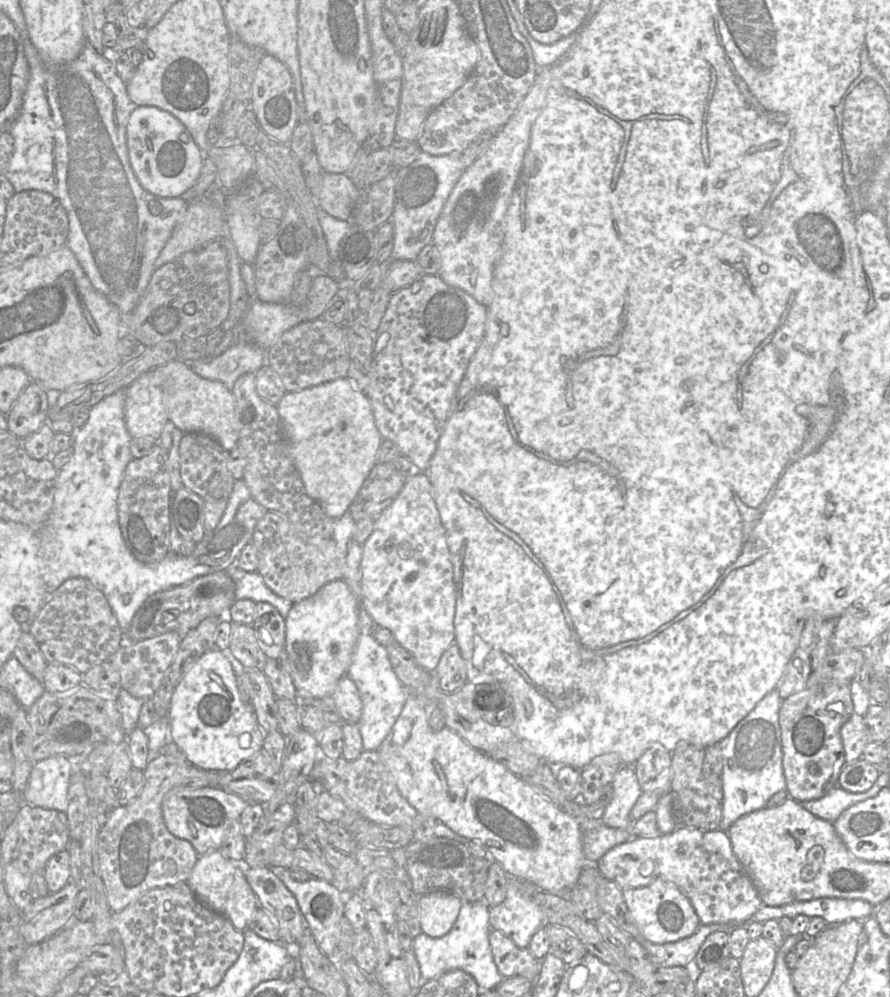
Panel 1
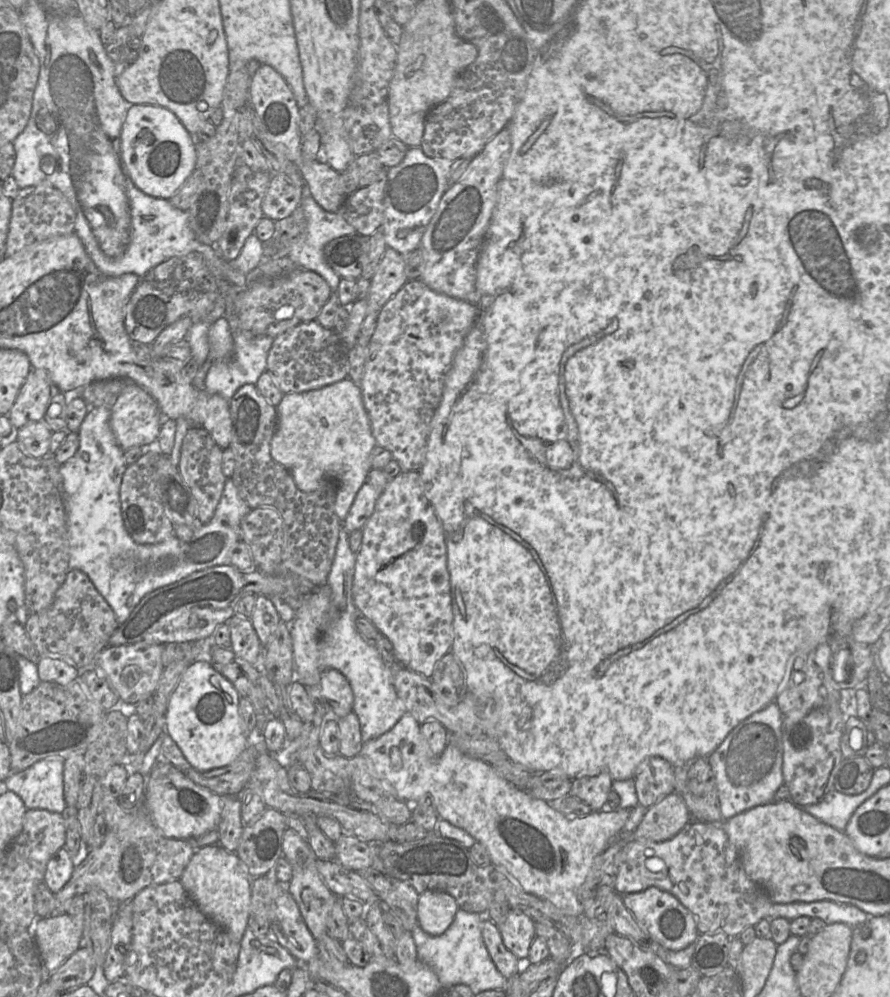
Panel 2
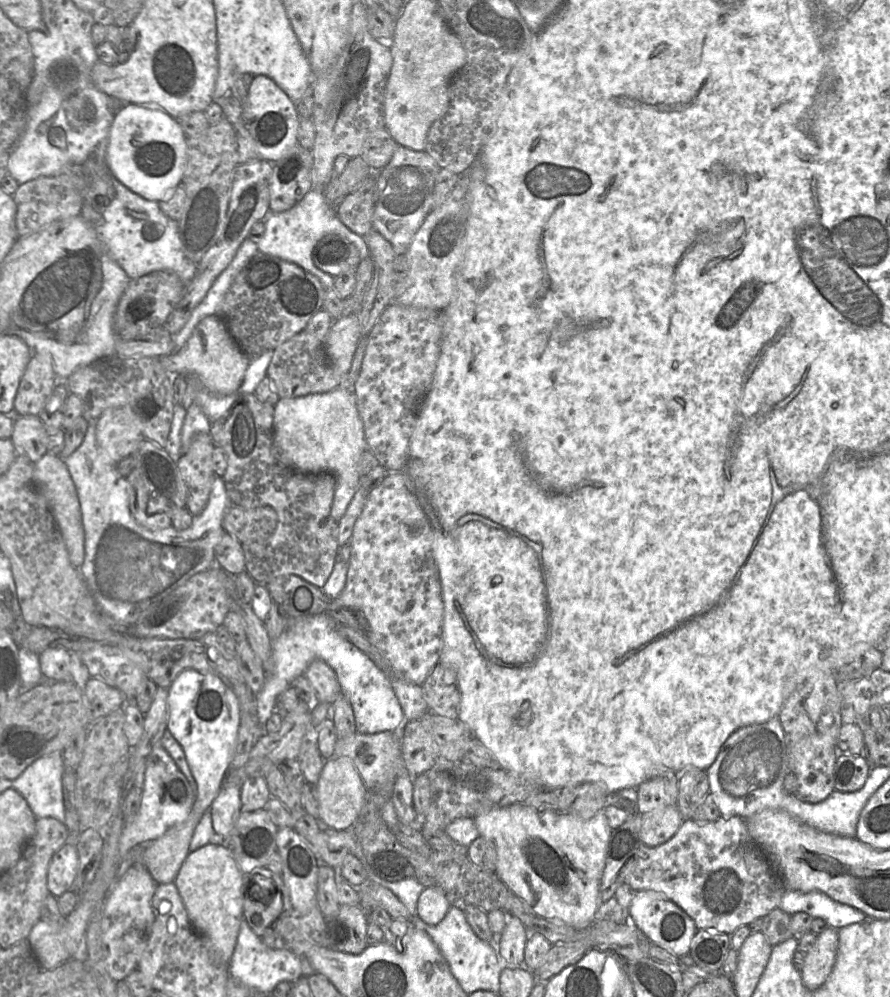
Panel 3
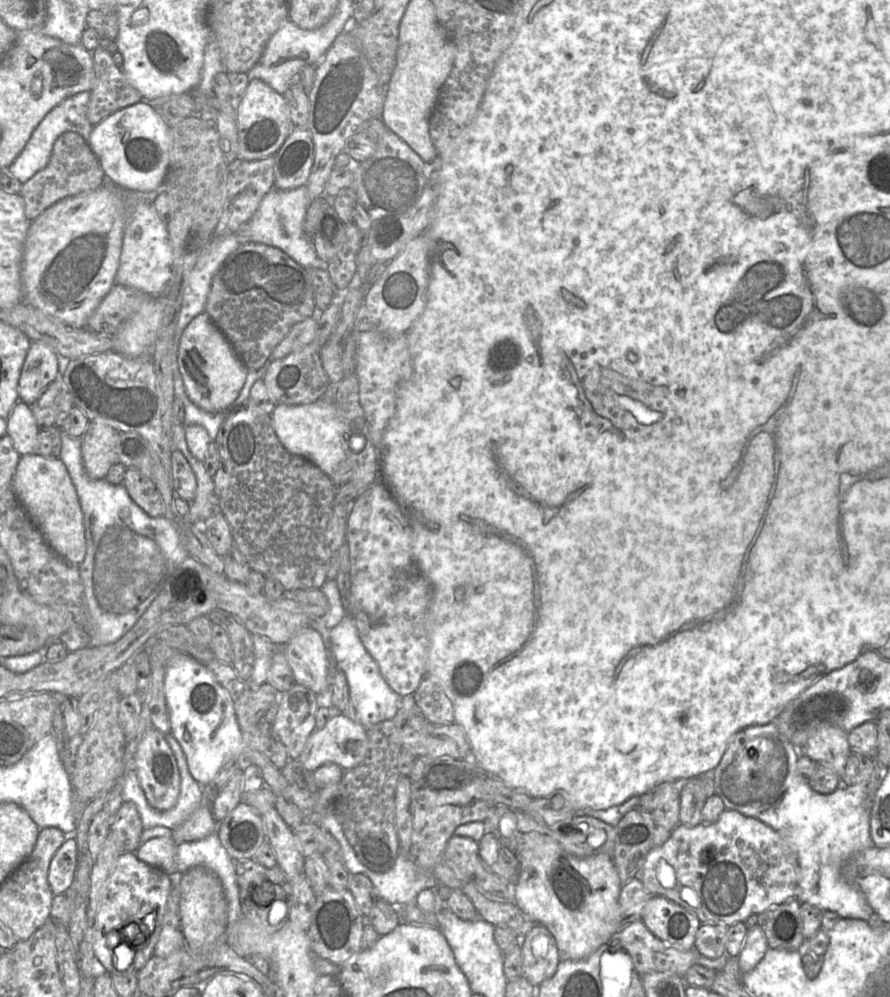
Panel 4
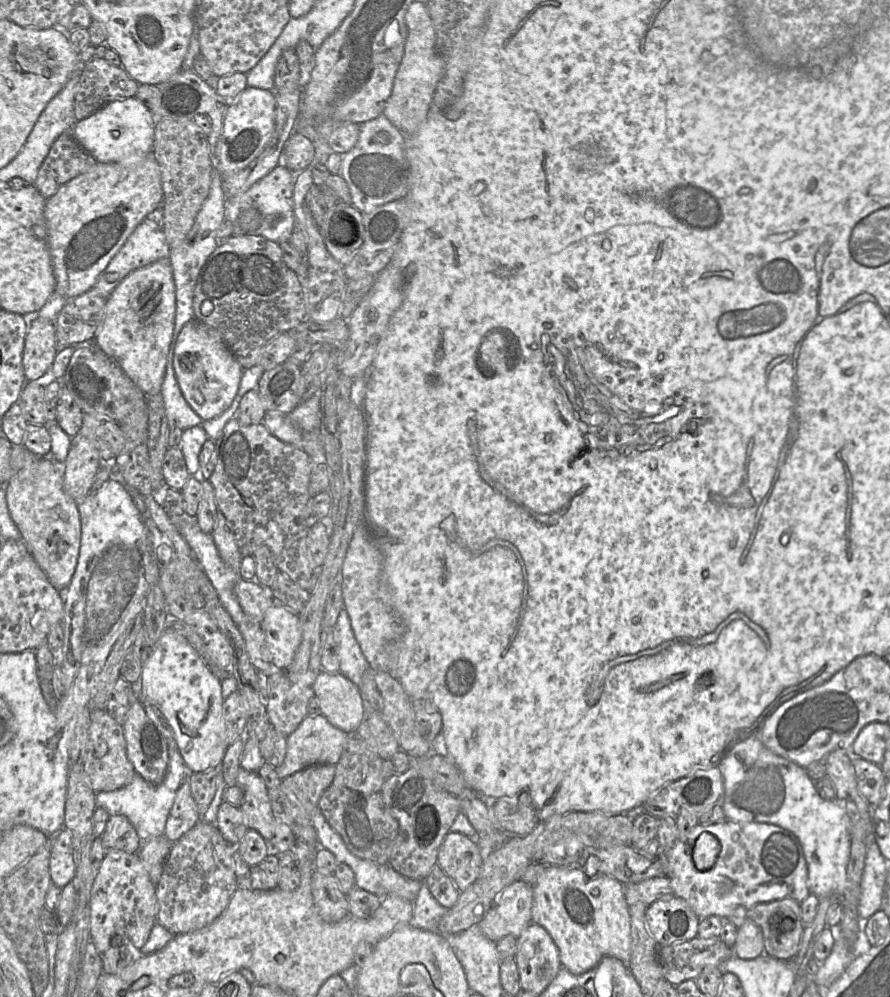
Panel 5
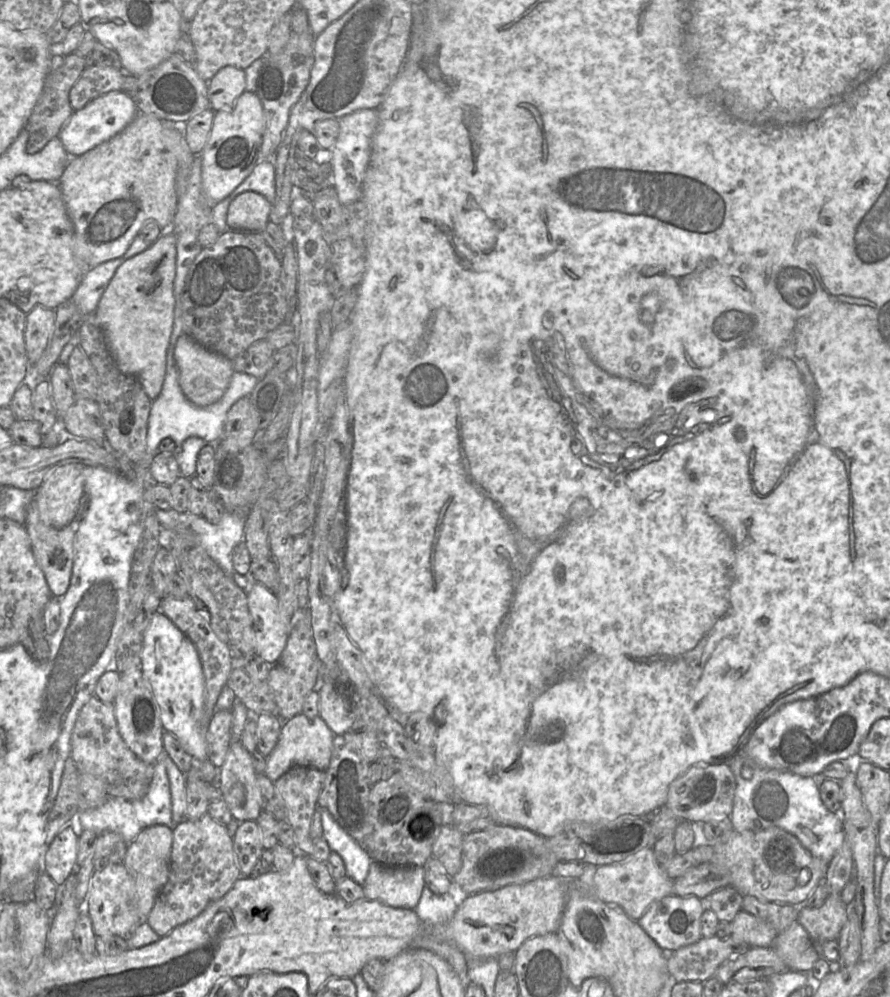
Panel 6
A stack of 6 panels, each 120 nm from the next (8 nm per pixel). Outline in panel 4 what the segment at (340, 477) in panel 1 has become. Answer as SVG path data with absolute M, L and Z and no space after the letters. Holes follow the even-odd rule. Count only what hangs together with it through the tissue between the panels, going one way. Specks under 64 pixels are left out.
M319 398L303 405L276 405L270 416L275 434L287 451L307 459L329 477L346 458L343 423L334 400Z

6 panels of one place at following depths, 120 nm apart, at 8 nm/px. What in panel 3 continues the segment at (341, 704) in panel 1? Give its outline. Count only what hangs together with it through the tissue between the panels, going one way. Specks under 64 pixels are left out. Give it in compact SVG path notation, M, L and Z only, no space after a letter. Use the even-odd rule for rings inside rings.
M323 660L312 661L303 674L309 681L319 702L332 705L342 694L342 689L333 669Z

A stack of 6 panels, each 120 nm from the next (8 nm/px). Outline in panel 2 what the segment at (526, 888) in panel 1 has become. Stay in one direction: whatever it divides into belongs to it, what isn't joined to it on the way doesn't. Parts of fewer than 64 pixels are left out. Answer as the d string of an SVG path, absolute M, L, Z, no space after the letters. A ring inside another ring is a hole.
M510 909L498 929L505 947L525 964L532 941L536 937L535 921L522 912Z

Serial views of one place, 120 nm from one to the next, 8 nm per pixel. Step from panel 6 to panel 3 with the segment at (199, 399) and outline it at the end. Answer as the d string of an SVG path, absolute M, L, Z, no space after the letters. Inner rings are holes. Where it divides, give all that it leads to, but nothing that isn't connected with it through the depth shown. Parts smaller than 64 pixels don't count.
M215 315L207 316L198 323L186 345L178 353L156 358L166 372L196 375L209 392L217 395L236 392L243 382L250 362L230 335L222 317Z

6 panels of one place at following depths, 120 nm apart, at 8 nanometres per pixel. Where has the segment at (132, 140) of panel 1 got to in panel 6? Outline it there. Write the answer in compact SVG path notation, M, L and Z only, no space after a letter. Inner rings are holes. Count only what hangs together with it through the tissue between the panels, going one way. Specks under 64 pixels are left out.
M111 91L93 99L84 108L74 111L58 137L66 152L71 157L77 157L117 135L138 113L136 103L128 94Z

